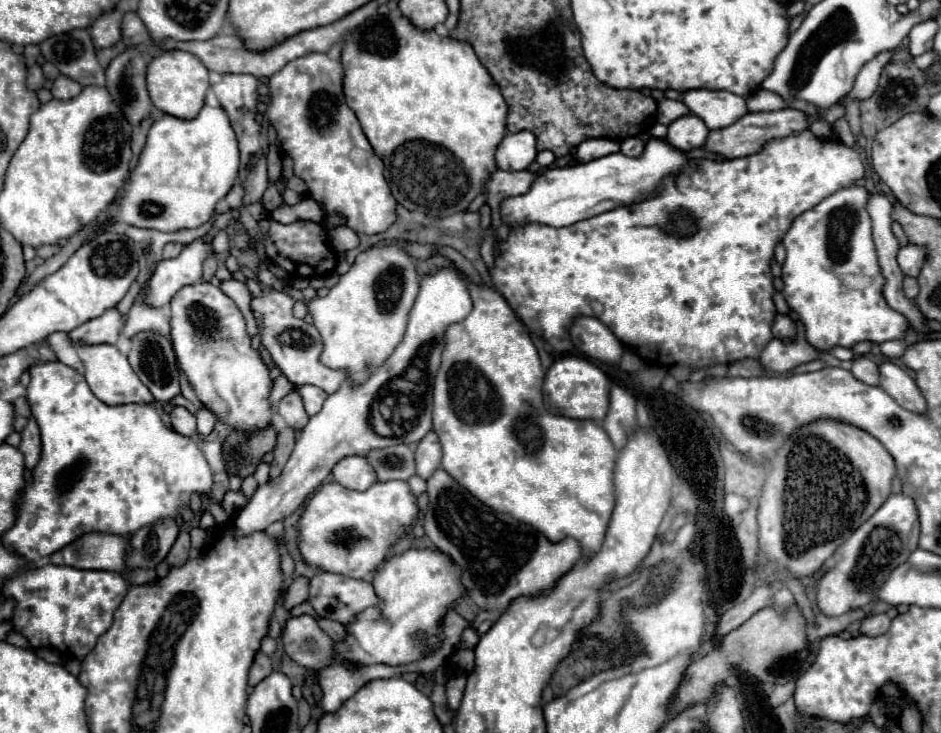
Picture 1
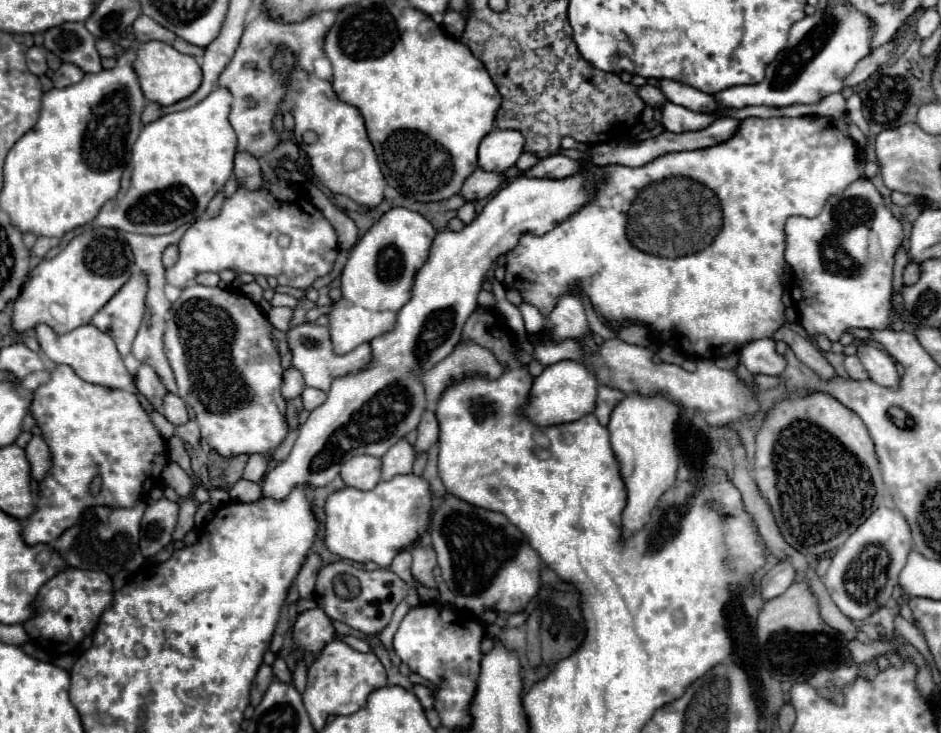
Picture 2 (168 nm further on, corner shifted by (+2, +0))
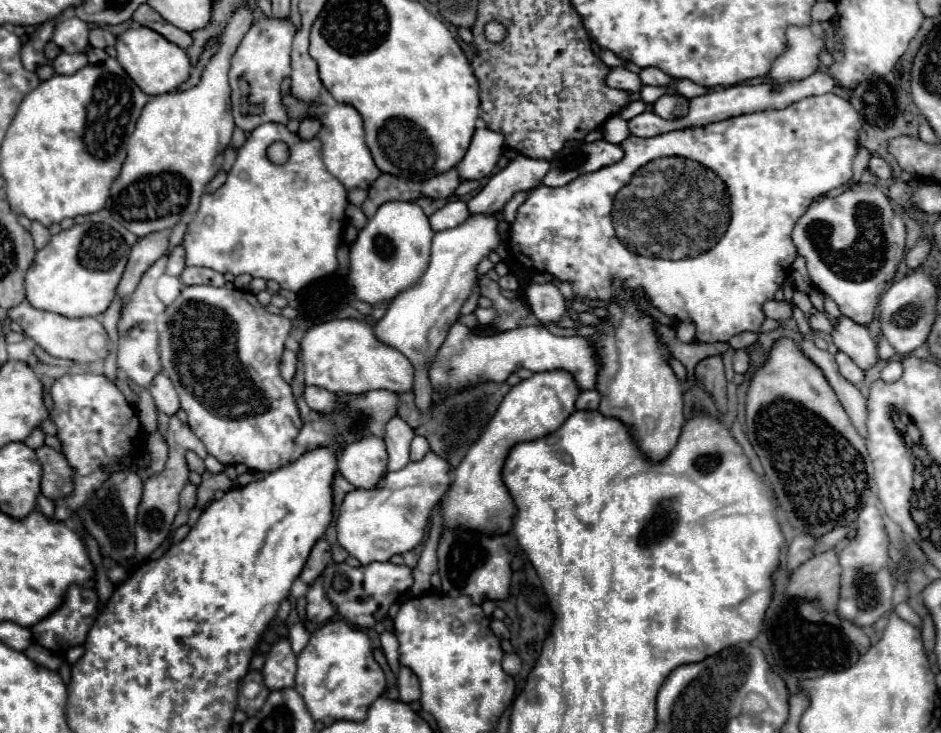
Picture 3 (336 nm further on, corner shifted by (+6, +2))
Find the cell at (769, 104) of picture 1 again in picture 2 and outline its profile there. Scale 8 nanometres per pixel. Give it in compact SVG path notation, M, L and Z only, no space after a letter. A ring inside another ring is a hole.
M667 100L663 106L661 124L665 130L671 130L671 132L691 132L691 130L701 130L701 128L709 126L715 118L719 118L719 114L693 112L685 106L679 106L679 104L673 104Z

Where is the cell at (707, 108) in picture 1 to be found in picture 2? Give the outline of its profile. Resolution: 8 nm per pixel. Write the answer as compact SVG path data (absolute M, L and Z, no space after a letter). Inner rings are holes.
M659 80L659 90L673 104L681 104L681 106L685 106L689 110L695 110L695 112L713 112L719 106L717 100L711 94L699 92L699 90L695 90L691 86L685 86L681 82Z

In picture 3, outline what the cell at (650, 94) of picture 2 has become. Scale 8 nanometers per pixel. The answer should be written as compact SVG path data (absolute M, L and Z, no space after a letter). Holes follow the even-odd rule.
M615 68L609 76L607 76L607 84L611 88L617 88L617 90L625 90L625 92L639 92L641 90L641 78L627 70L627 68Z

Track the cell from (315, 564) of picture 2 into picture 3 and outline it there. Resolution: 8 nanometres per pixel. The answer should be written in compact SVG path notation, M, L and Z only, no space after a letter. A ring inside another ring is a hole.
M321 538L321 540L317 540L317 544L313 546L313 550L311 550L311 554L309 554L309 560L307 560L307 564L305 564L305 568L303 568L303 572L301 572L299 578L301 578L307 586L311 586L311 584L321 576L323 568L325 568L329 562L331 562L331 546Z

